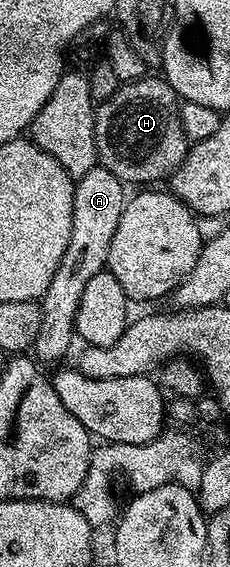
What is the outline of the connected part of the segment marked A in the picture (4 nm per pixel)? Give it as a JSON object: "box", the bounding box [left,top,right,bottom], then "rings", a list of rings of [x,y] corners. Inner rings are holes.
{"box":[34,167,126,365],"rings":[[[92,167],[90,173],[75,180],[75,184],[74,225],[70,225],[70,241],[66,245],[66,253],[62,253],[58,273],[54,273],[50,281],[50,289],[46,289],[43,299],[39,300],[40,328],[34,344],[34,358],[40,365],[56,363],[59,359],[61,362],[67,356],[76,329],[82,289],[86,289],[86,281],[93,279],[94,273],[107,268],[110,241],[114,241],[114,229],[118,229],[126,202],[125,184],[105,167]]]}

